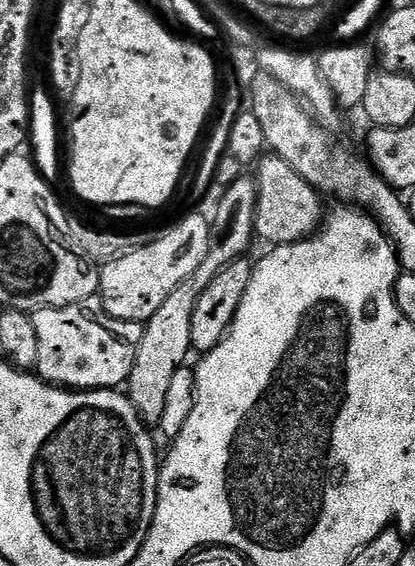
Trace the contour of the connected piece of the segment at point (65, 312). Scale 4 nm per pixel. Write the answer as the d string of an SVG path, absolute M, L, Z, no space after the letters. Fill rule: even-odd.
M95 300L37 309L31 318L38 335L35 372L49 385L59 385L61 389L119 390L127 382L138 355L138 343L142 343L141 322L114 319Z

